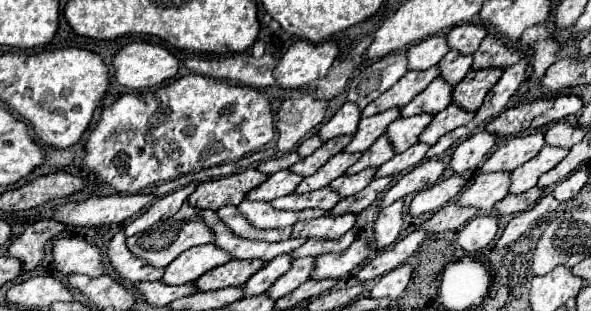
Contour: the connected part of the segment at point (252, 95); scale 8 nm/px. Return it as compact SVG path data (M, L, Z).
M184 75L158 89L124 93L110 107L104 107L102 117L90 131L84 147L84 169L112 185L118 193L138 193L160 181L170 181L192 171L242 159L244 155L258 151L272 137L274 119L270 101L260 91L212 77Z

